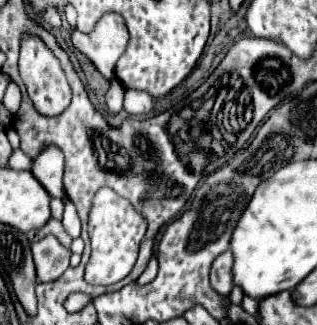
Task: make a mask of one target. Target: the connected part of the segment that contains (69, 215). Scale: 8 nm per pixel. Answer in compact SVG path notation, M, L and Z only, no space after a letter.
M69 200L65 202L63 226L65 226L65 232L67 232L71 238L79 238L79 232L81 232L81 222L79 222L79 216L77 216L75 206L73 206Z

